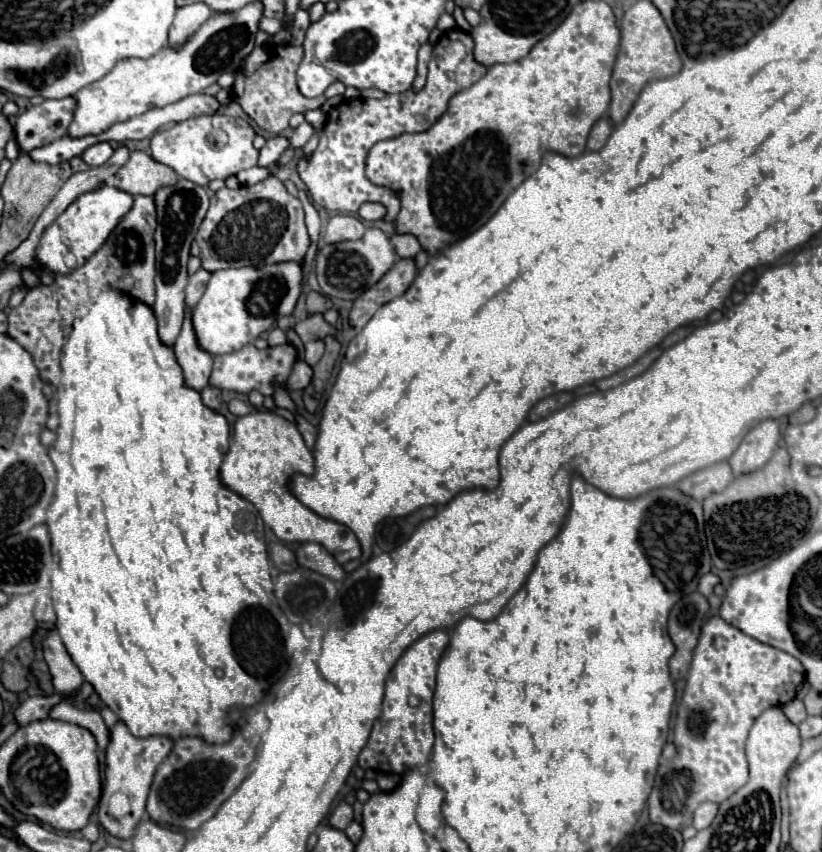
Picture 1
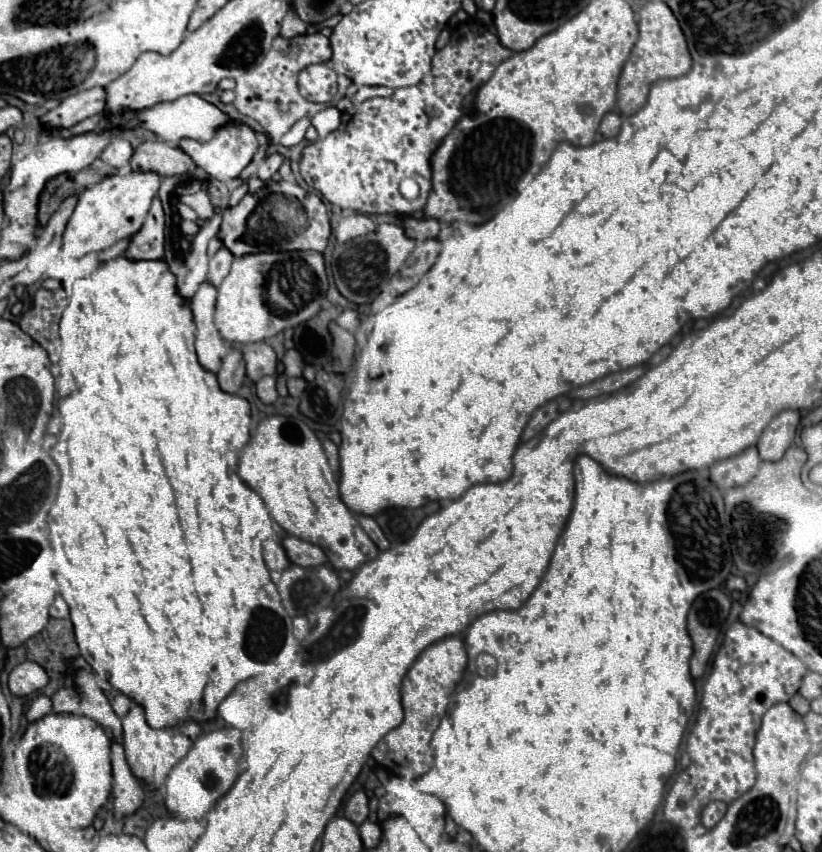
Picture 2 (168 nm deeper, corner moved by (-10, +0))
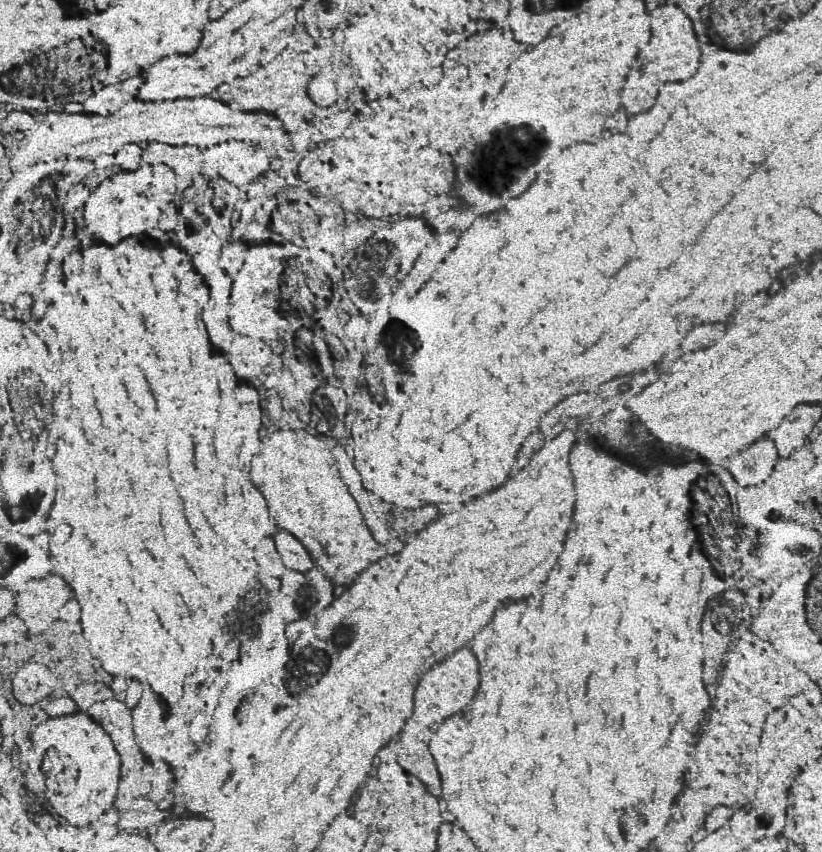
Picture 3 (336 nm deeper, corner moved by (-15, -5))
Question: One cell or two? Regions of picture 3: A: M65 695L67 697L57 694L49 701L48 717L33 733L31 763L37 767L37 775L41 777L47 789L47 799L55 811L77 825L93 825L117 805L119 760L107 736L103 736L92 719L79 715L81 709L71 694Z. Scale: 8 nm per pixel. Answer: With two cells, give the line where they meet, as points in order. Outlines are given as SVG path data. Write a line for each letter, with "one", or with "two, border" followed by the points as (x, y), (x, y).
A: two, border (78, 715), (67, 714), (65, 716), (48, 717)

